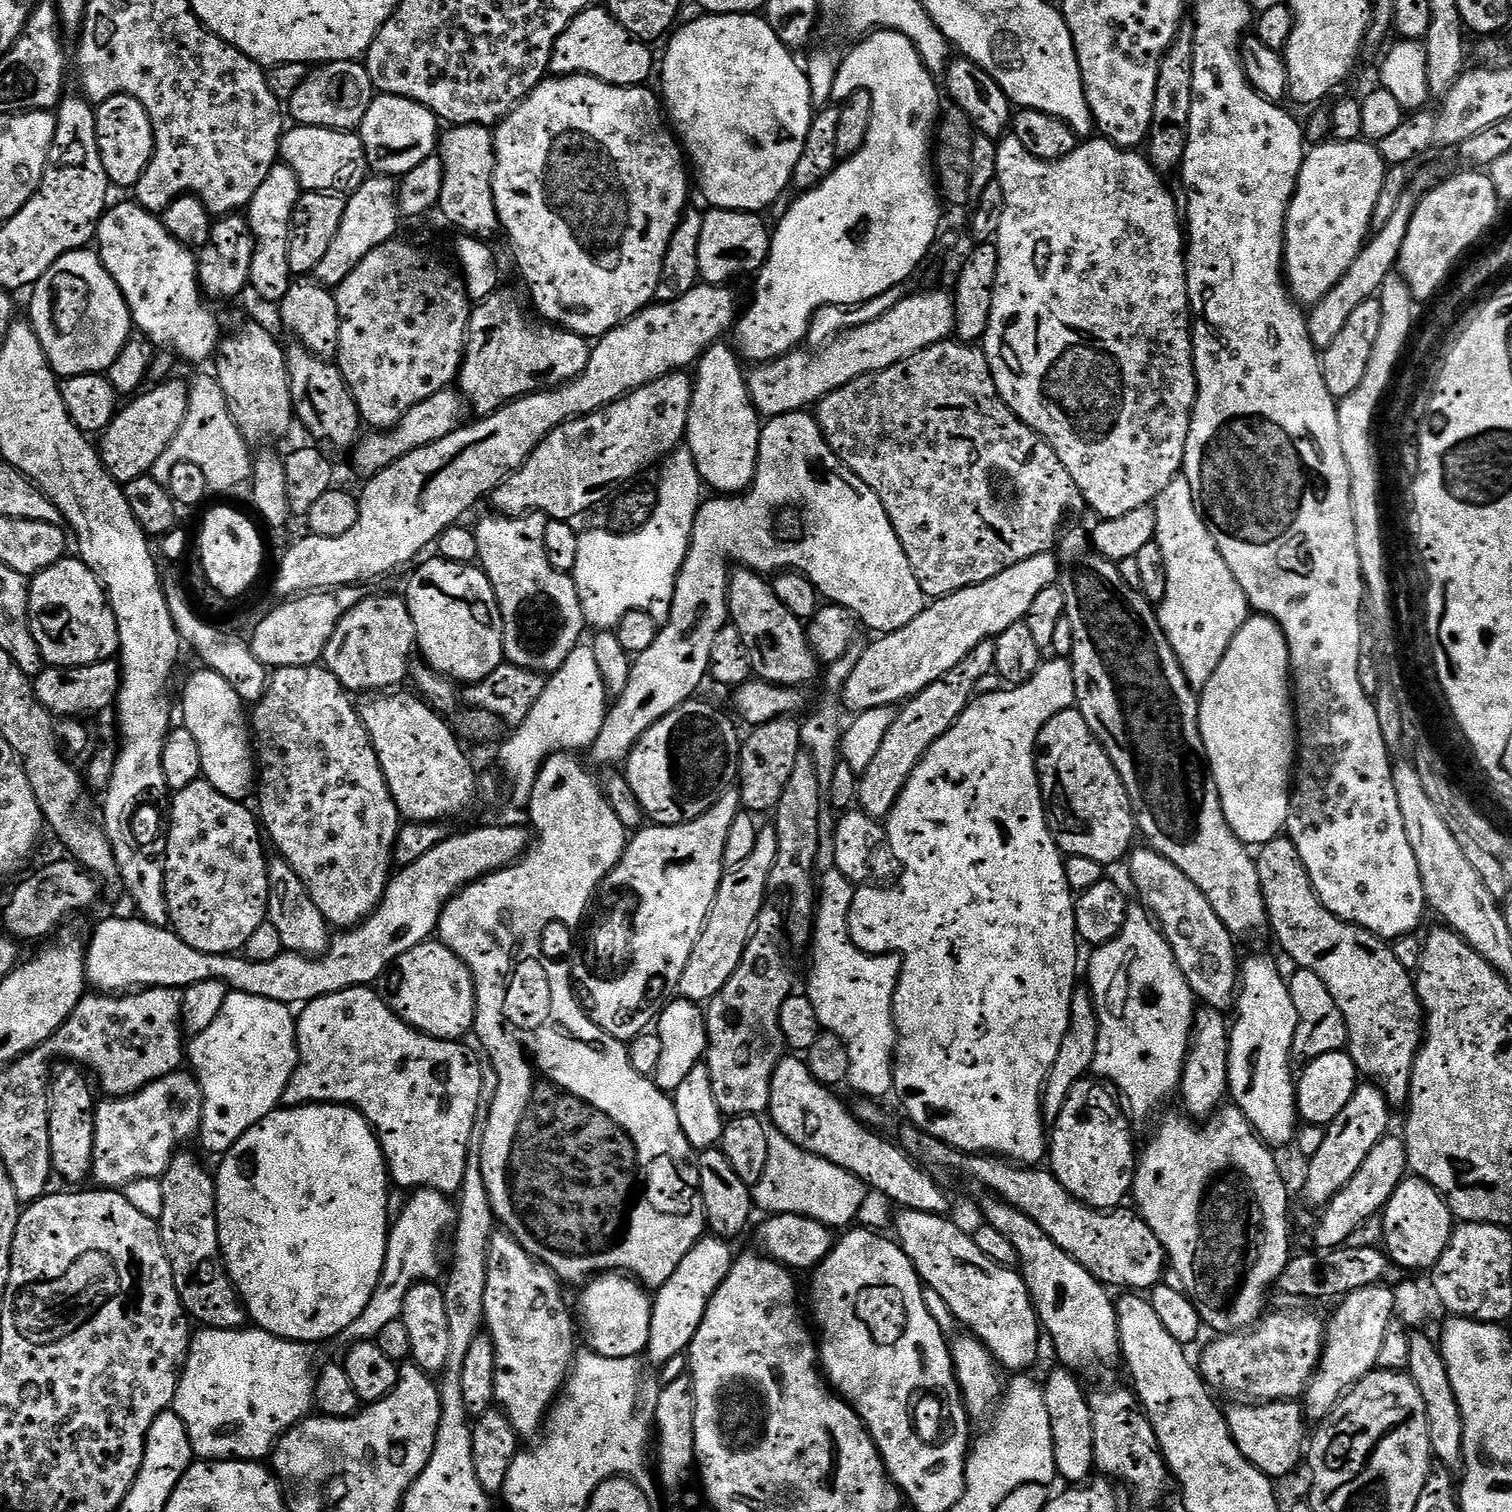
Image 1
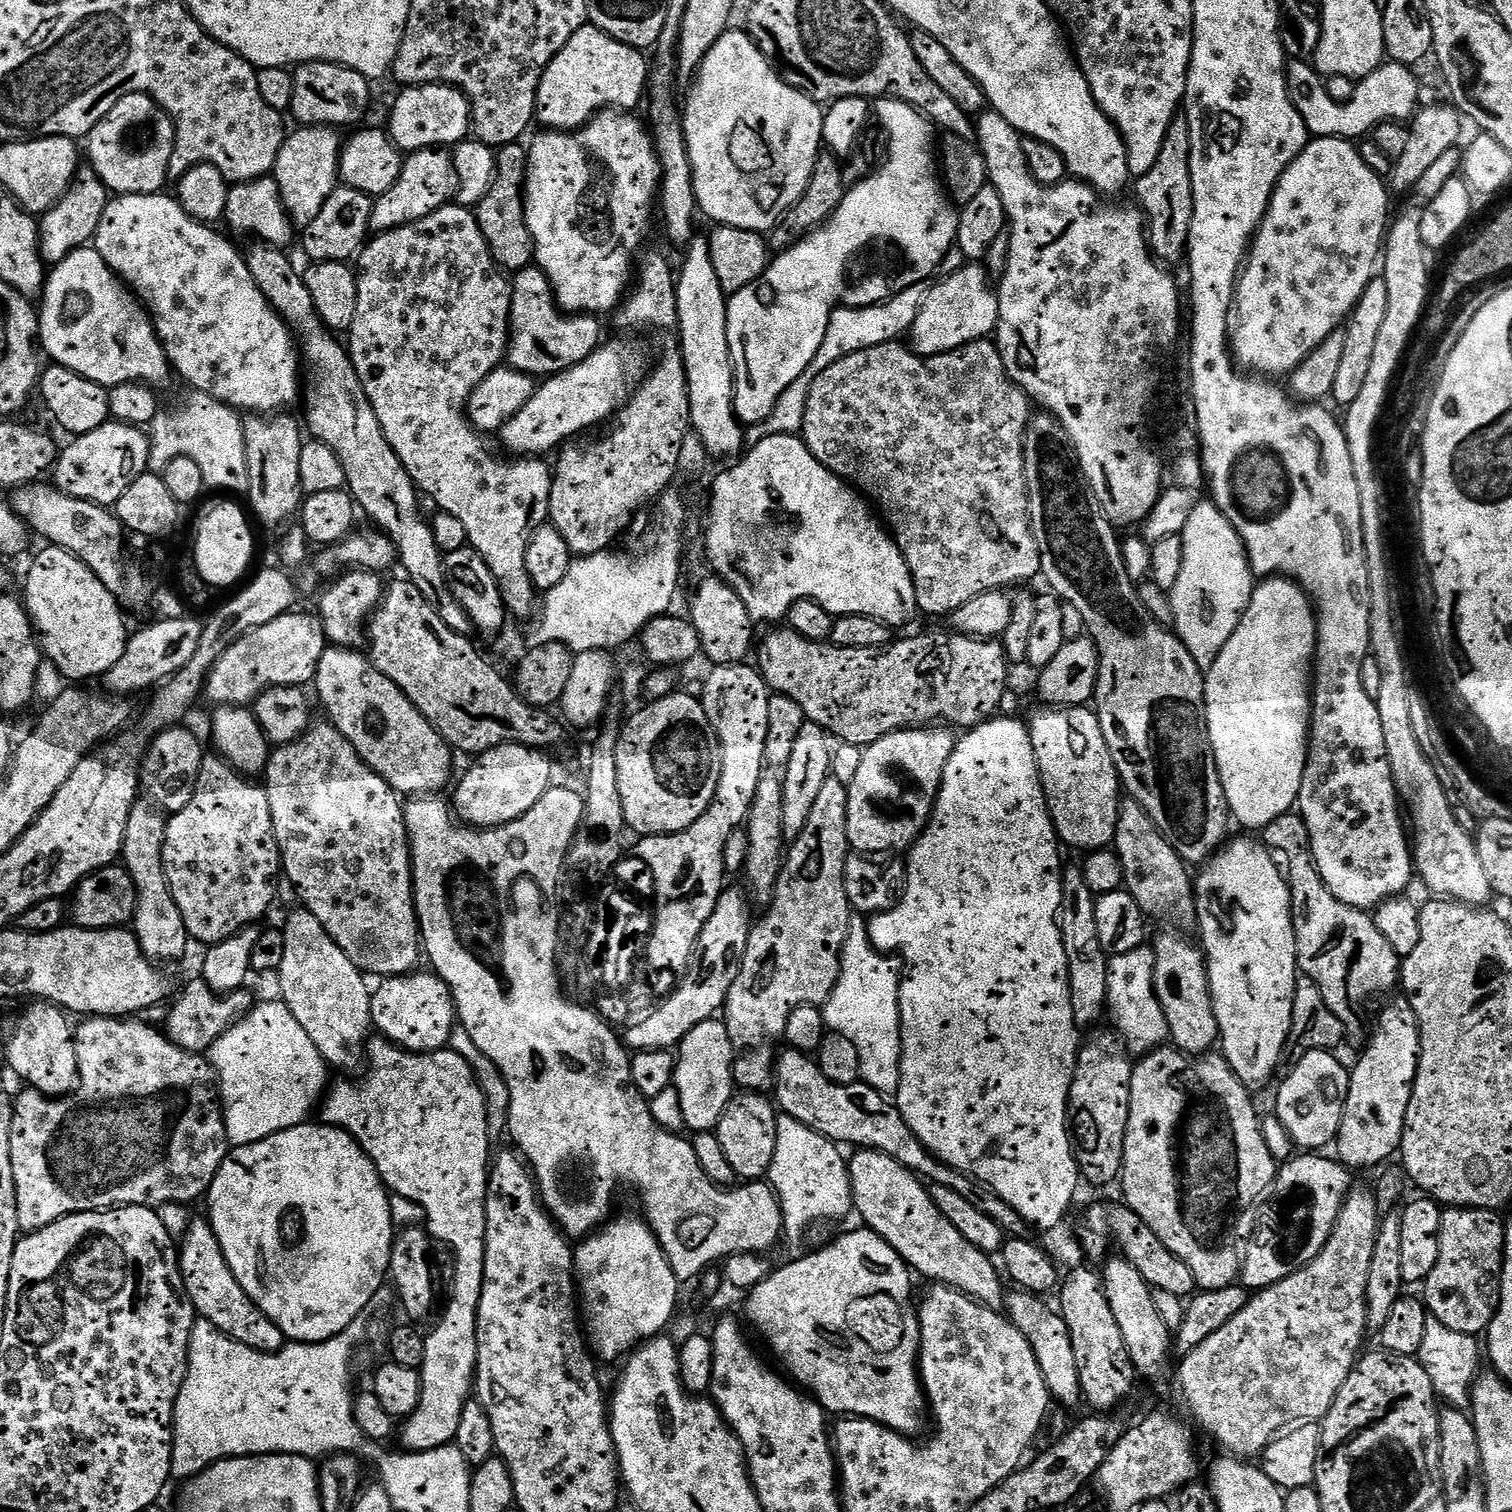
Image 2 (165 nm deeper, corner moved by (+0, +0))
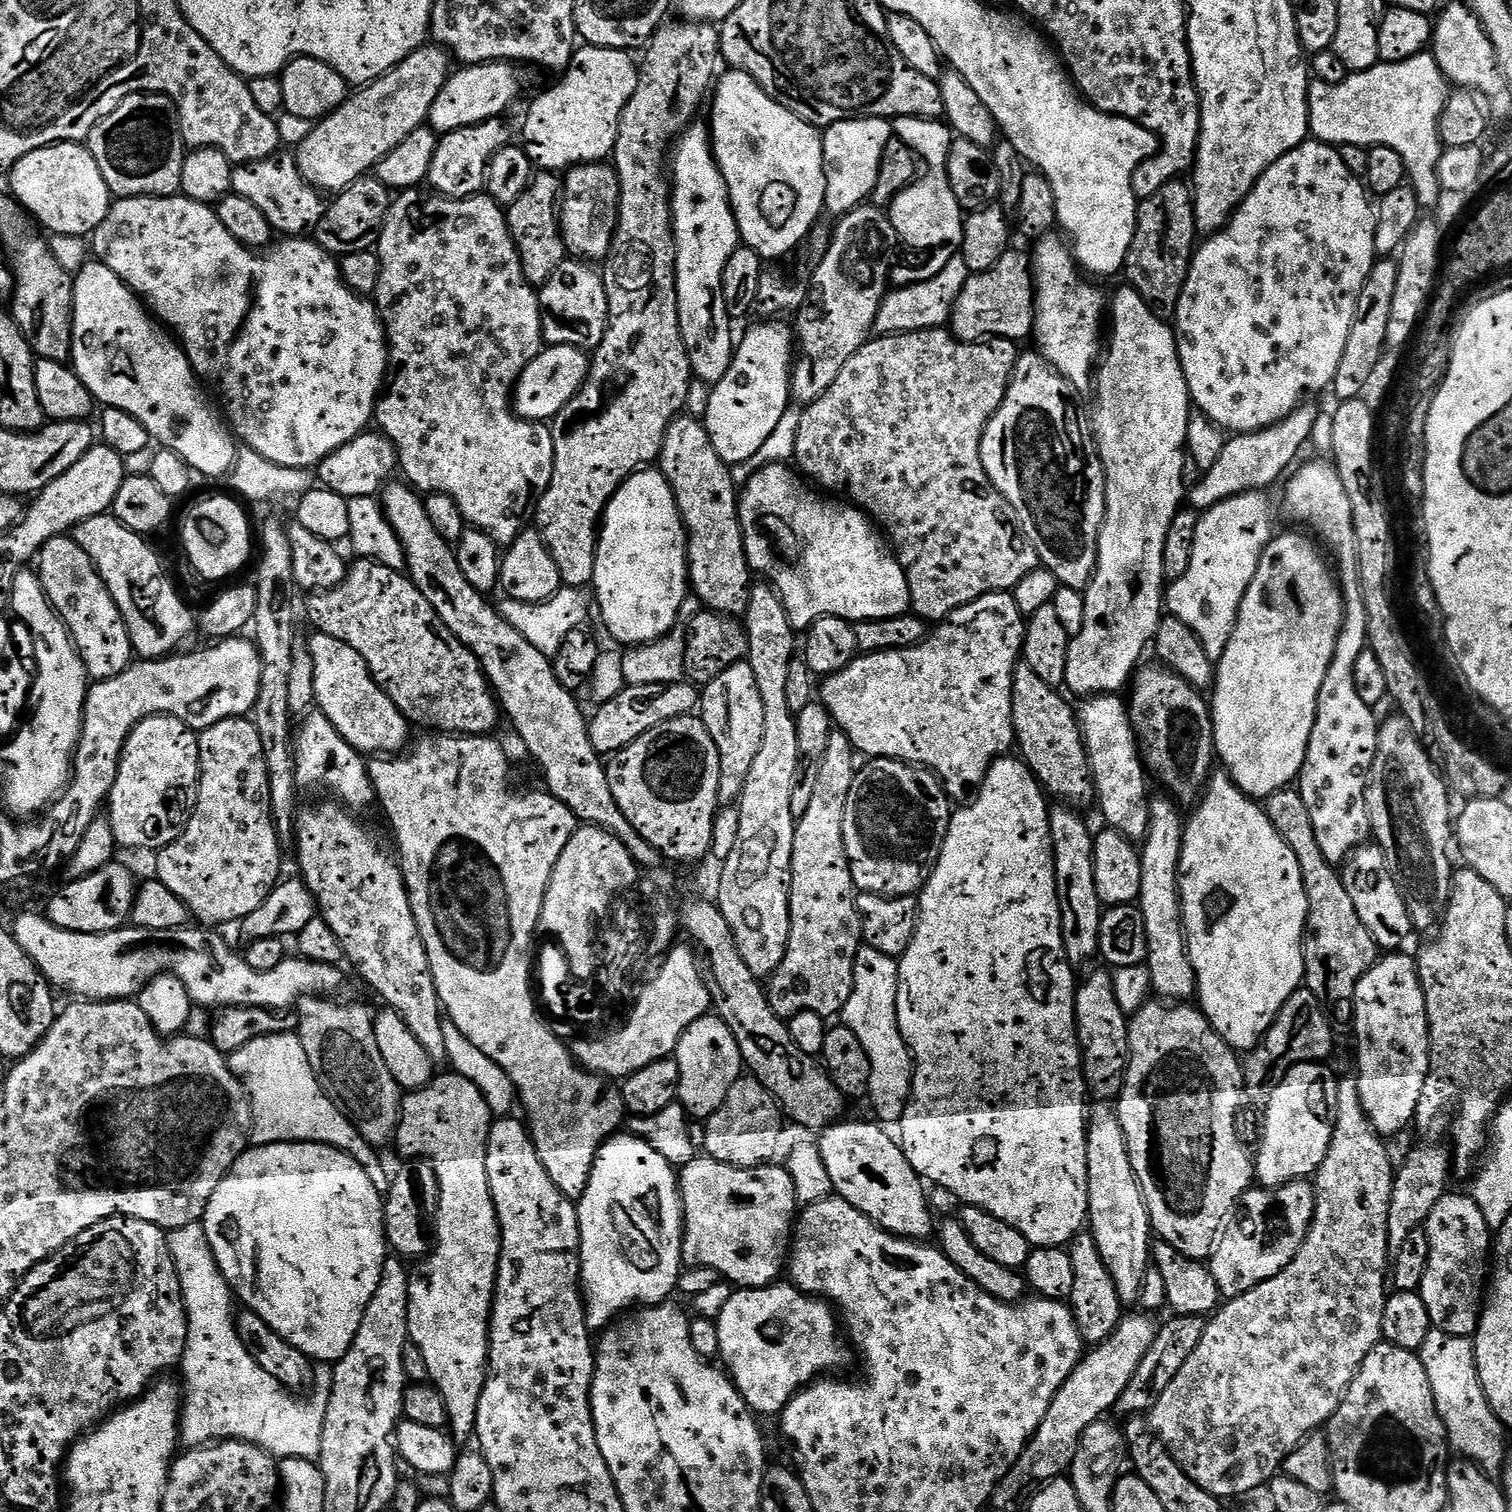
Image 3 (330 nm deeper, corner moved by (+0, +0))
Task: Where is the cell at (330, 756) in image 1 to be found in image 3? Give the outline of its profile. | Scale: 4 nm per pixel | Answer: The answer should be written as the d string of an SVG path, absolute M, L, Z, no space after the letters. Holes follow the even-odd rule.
M328 802L321 808L301 807L296 813L294 849L300 863L299 879L303 880L310 894L316 899L318 916L323 927L332 931L340 943L344 956L356 967L356 972L381 996L387 1007L393 1008L410 1026L410 1034L422 1042L426 1054L434 1062L447 1061L445 1036L442 1035L442 1017L438 1012L440 995L434 986L426 946L420 937L418 922L414 918L408 887L404 885L404 874L400 871L397 857L387 852L376 841L376 836L347 807Z

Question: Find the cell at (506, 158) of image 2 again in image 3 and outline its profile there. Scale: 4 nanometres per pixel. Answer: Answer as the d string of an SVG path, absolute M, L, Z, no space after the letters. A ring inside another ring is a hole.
M537 171L532 181L522 190L512 204L507 205L508 229L514 238L514 246L520 255L524 277L533 286L547 282L550 274L566 259L564 235L560 232L558 205L562 199L562 180L557 173Z

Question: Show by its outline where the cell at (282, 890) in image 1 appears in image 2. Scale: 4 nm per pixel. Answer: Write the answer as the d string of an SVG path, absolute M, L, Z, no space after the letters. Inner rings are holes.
M300 906L297 909L282 924L286 951L278 973L278 996L290 1014L298 1018L302 1030L310 1034L310 1042L318 1046L318 1054L322 1054L324 1063L333 1069L341 1068L344 1071L341 1073L352 1074L348 1072L354 1071L359 1064L361 1067L365 1059L366 1041L373 1031L370 984L368 988L369 981L360 969L342 954L334 938L322 930L322 922L318 922L307 908Z

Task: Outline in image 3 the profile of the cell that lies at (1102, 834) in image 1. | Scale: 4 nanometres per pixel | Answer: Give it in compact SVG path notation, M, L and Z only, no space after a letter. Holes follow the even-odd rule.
M1017 663L1015 672L1012 673L1012 726L1014 729L1014 740L1020 744L1019 755L1022 757L1028 769L1036 775L1040 781L1040 787L1044 789L1049 797L1057 796L1057 801L1071 806L1077 810L1084 810L1096 798L1096 787L1092 781L1092 771L1088 765L1088 755L1084 745L1084 736L1080 733L1080 722L1075 707L1071 708L1066 701L1060 697L1057 689L1051 688L1029 664Z

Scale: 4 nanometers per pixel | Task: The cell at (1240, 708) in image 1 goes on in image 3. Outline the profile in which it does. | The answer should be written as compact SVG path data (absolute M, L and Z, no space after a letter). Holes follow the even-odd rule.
M1296 532L1273 535L1260 555L1258 570L1242 598L1234 634L1230 634L1230 642L1218 661L1213 696L1210 696L1215 755L1219 763L1220 760L1224 763L1223 771L1233 782L1248 797L1260 802L1289 787L1299 777L1308 753L1318 694L1334 658L1334 646L1344 621L1344 593L1330 564L1329 568L1306 537Z

